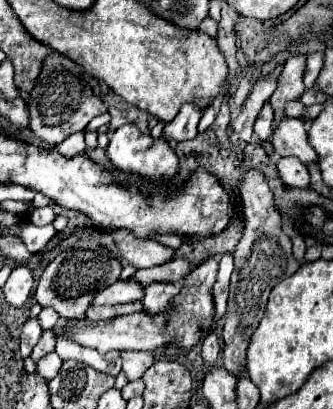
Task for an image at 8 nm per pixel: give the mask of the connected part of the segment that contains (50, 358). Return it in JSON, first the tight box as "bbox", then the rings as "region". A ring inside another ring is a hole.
{"bbox":[36,353,62,379],"region":[[[48,353],[48,355],[44,355],[44,357],[36,363],[36,371],[38,371],[42,377],[52,379],[52,377],[58,373],[60,365],[62,365],[62,359],[56,357],[56,353]]]}

